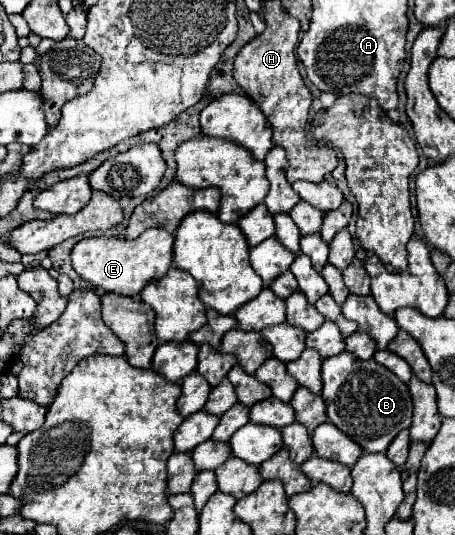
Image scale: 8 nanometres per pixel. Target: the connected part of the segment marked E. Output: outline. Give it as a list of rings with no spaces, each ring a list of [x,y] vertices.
[[[150,228],[134,240],[104,238],[104,236],[82,238],[72,248],[72,266],[84,280],[88,280],[98,290],[124,296],[138,296],[146,284],[162,278],[170,270],[172,244],[174,236],[160,228]]]

